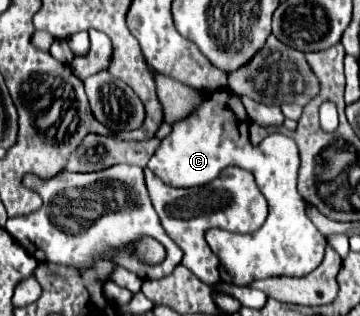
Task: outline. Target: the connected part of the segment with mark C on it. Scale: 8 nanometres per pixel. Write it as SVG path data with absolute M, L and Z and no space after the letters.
M226 88L212 92L212 96L206 96L202 90L196 90L196 92L200 94L200 102L198 102L196 110L192 110L190 116L176 120L172 124L172 132L160 142L160 148L156 148L152 160L148 162L148 168L162 182L166 182L168 186L174 186L174 188L190 188L190 186L210 184L224 168L230 168L230 166L246 168L248 172L252 172L254 178L256 178L256 184L260 186L260 192L268 200L268 208L270 208L270 214L268 214L264 226L260 230L256 230L254 234L232 234L232 232L224 232L224 230L208 230L206 232L208 246L220 258L228 276L238 286L250 284L250 282L260 280L260 278L270 278L270 276L308 276L308 272L318 268L318 264L324 258L326 238L308 220L308 216L304 212L306 202L302 200L302 196L296 190L296 182L298 182L296 172L300 168L296 142L292 138L284 136L284 134L272 134L272 136L268 136L266 140L262 140L260 144L254 146L250 142L250 136L248 136L248 128L250 128L248 114L246 114L246 132L242 134L240 132L240 120L236 116L236 110L232 108L234 104L240 104L238 94L232 94L232 90L226 90Z

